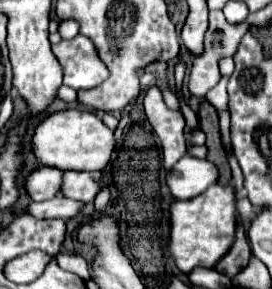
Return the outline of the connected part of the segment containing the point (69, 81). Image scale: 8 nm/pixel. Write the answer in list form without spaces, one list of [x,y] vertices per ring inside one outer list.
[[[81,34],[53,44],[51,50],[63,68],[63,84],[75,90],[95,88],[109,76],[105,64],[97,60],[97,52],[93,52],[91,40]]]

